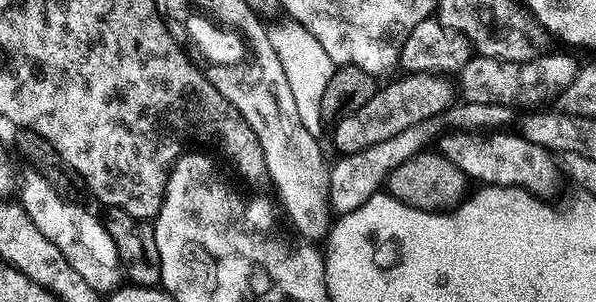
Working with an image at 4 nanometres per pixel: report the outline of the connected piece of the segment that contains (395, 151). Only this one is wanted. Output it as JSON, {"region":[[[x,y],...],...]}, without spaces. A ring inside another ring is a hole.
{"region":[[[461,100],[454,103],[444,113],[436,117],[426,119],[414,127],[406,127],[398,131],[390,139],[382,139],[382,143],[374,143],[357,153],[346,153],[339,158],[340,162],[331,166],[329,177],[329,197],[333,212],[343,215],[362,207],[366,199],[370,199],[375,193],[381,192],[382,186],[387,182],[390,171],[398,167],[398,163],[406,163],[414,155],[425,152],[428,145],[437,140],[441,135],[455,131],[457,133],[470,133],[473,131],[488,131],[493,127],[500,127],[510,113],[509,106],[495,105],[492,103],[472,103]]]}

